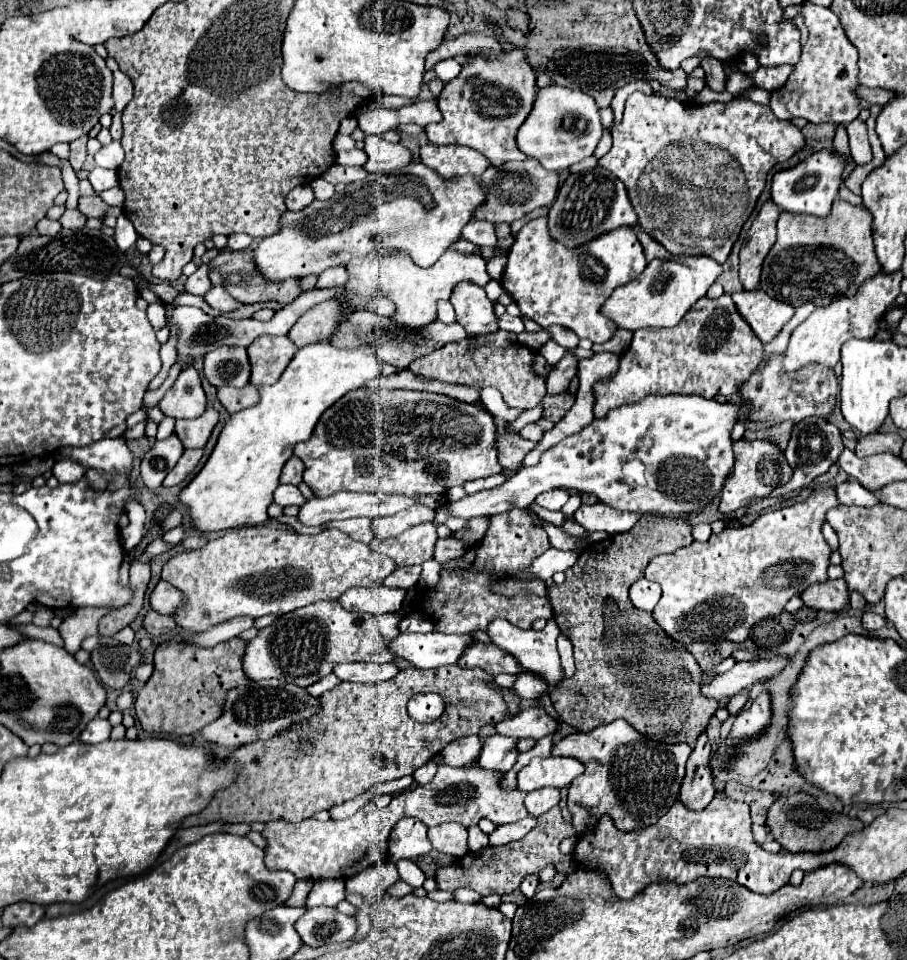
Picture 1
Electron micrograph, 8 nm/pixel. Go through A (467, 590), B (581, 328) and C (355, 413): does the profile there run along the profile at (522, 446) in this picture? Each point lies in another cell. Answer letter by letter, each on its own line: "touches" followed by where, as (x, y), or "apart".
A: apart
B: apart
C: touches (496, 448)

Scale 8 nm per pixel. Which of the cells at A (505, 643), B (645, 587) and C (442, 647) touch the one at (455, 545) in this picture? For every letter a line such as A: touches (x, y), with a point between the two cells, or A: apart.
A: apart
B: apart
C: apart

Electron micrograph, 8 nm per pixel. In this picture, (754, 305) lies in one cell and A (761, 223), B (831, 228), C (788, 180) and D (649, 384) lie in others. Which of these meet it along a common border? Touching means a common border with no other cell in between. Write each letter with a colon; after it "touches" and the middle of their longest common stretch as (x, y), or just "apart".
A: touches (751, 290)
B: touches (776, 299)
C: apart
D: touches (745, 320)

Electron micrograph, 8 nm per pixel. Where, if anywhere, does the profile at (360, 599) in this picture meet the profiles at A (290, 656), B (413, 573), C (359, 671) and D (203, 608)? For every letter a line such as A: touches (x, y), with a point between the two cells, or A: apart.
A: touches (353, 611)
B: touches (393, 587)
C: apart
D: touches (358, 587)

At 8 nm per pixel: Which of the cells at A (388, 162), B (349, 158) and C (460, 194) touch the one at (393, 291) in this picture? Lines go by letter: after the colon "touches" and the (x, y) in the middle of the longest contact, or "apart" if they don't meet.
A: apart
B: apart
C: touches (411, 257)

